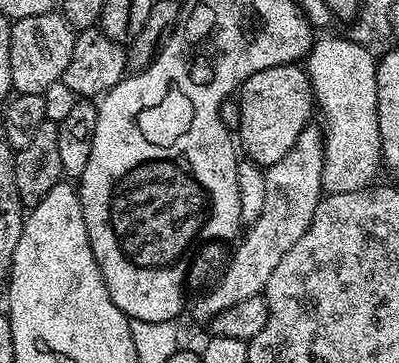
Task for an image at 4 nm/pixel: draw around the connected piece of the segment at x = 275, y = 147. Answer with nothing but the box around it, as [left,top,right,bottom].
[239,64,315,168]

